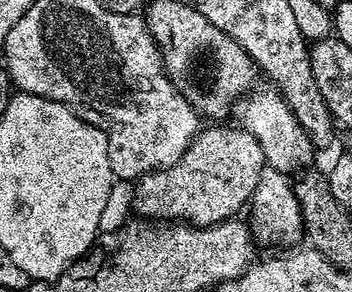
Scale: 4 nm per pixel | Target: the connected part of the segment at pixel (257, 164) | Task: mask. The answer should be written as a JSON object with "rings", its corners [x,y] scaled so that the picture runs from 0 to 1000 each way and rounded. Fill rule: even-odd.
{"rings":[[[591,425],[548,473],[523,531],[466,582],[435,582],[384,627],[389,736],[420,753],[497,753],[540,774],[645,760],[707,702],[756,565],[744,507],[679,428]]]}

